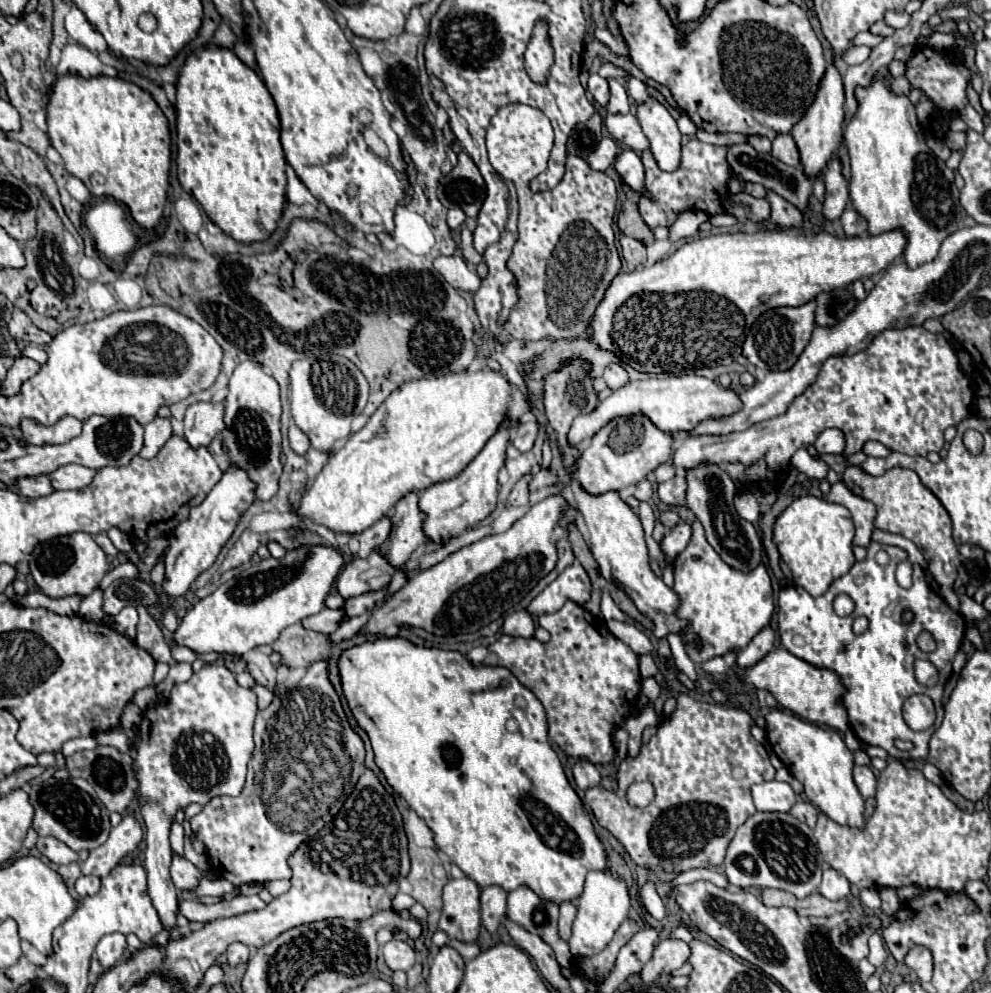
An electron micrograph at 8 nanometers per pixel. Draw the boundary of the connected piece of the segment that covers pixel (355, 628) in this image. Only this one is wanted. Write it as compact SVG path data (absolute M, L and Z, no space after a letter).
M364 613L364 615L360 615L360 617L350 617L350 619L346 619L328 639L330 639L332 643L338 643L338 641L344 641L344 639L354 637L354 635L366 625L366 621L368 621L370 615L372 615L372 613Z

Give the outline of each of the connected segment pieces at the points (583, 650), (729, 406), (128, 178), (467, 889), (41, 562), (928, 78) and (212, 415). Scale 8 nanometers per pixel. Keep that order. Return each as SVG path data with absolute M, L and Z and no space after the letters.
M566 601L556 613L540 615L538 621L550 633L548 643L500 635L488 645L484 663L508 667L542 701L550 725L548 739L566 755L588 759L594 765L610 765L616 757L612 735L632 715L634 701L640 693L638 655L616 639L602 619L572 601Z
M660 375L660 377L650 377L646 381L630 381L618 391L614 391L610 397L600 401L594 407L594 411L578 415L568 431L568 443L570 447L578 447L582 441L590 439L608 421L616 417L644 415L660 431L674 433L674 431L690 431L704 419L726 417L730 413L736 413L738 409L742 409L738 393L732 389L722 389L716 381L698 375Z
M62 75L56 79L54 93L46 107L48 117L48 135L52 141L52 147L62 155L64 167L70 175L78 177L94 197L112 197L124 207L128 207L132 219L144 227L154 229L164 213L164 205L168 199L168 187L170 187L170 161L172 161L172 149L170 149L170 127L156 105L156 101L150 97L150 93L142 91L138 85L122 81L118 77L74 77L74 75Z
M450 879L444 887L444 909L438 929L450 937L474 943L480 935L480 887L468 879Z
M72 533L44 541L36 545L34 551L30 553L30 573L36 585L42 589L42 593L50 599L70 595L88 597L100 585L106 571L108 571L108 557L88 533Z
M926 45L918 47L914 57L908 61L906 79L912 87L922 89L926 97L930 97L940 109L964 109L968 105L966 83L970 81L970 71L962 63L948 59L944 53L938 53Z
M204 401L188 407L184 415L182 437L192 449L206 447L212 441L212 437L216 437L222 431L222 409L224 405Z

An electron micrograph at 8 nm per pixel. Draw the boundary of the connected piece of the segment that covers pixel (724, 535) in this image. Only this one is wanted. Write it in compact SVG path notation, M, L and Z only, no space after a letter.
M700 463L692 469L686 469L686 505L688 509L700 519L700 523L706 529L708 543L716 549L716 553L732 567L750 571L754 565L762 559L762 543L752 523L744 521L736 509L734 509L734 495L738 491L736 483L730 479L730 475L716 463Z

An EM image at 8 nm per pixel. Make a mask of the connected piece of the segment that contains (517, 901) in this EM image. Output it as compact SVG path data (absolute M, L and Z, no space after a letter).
M514 889L508 893L506 917L512 923L524 927L528 933L538 935L542 941L546 941L554 949L556 959L562 967L568 967L572 963L568 943L558 937L556 929L558 905L542 901L530 889Z

